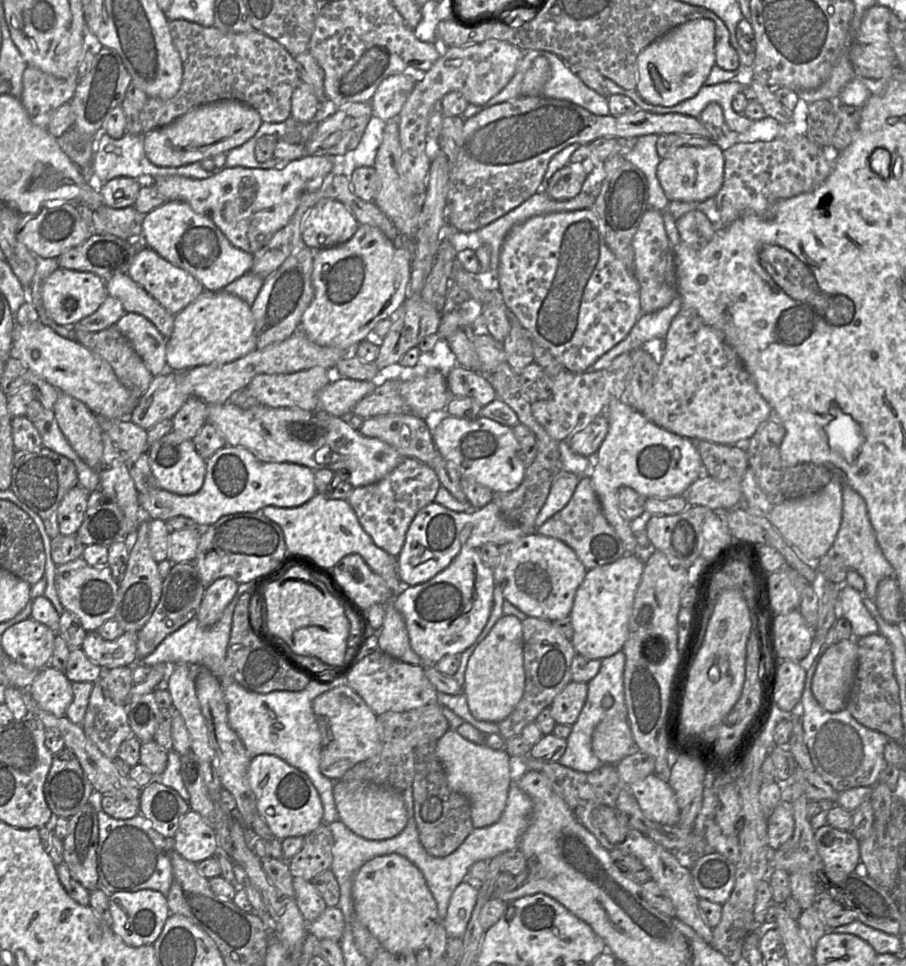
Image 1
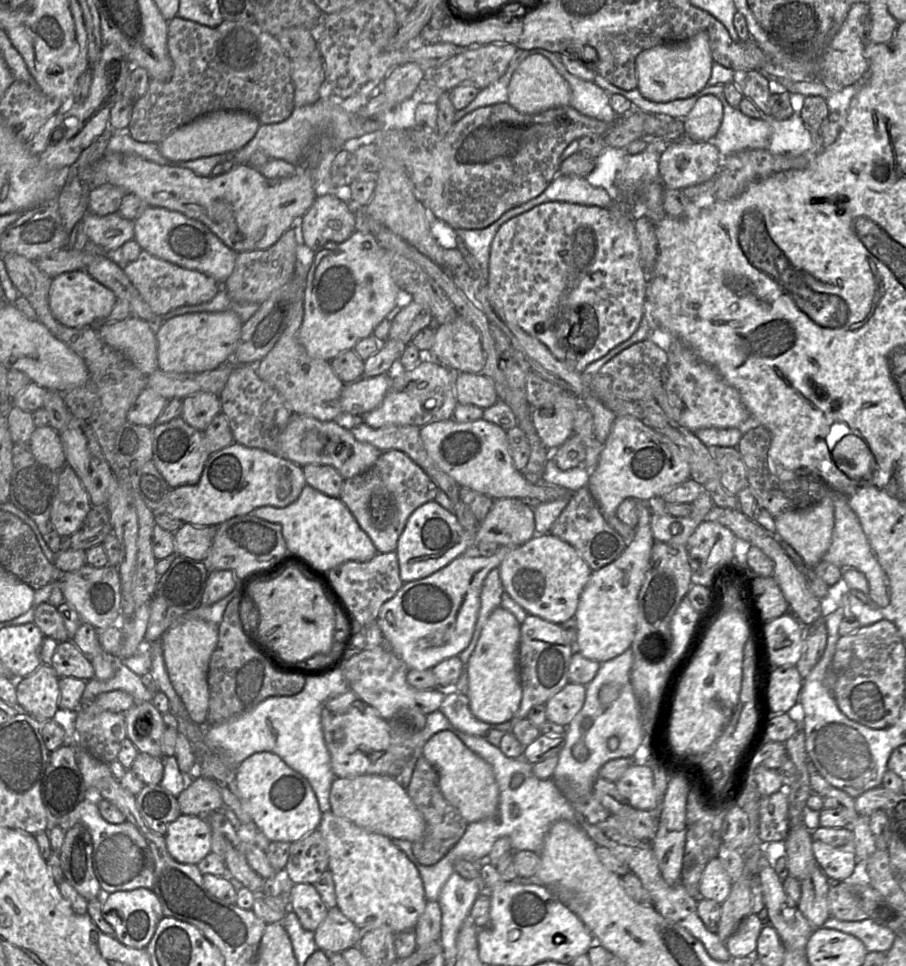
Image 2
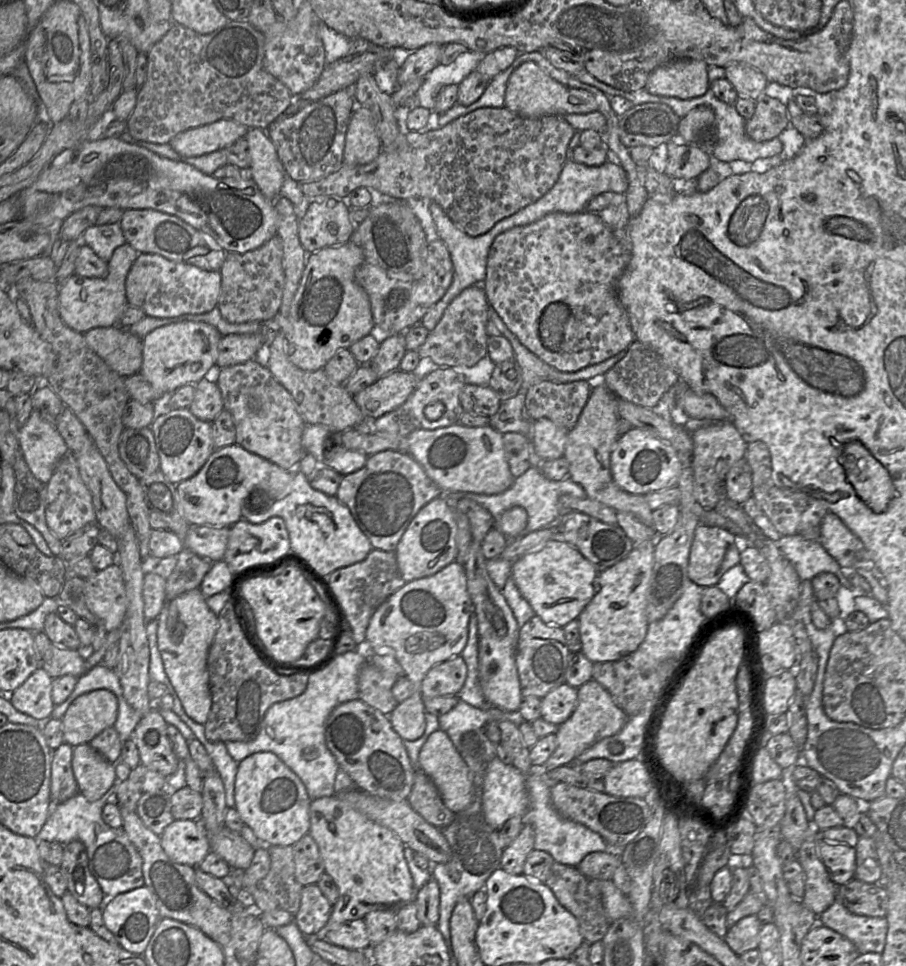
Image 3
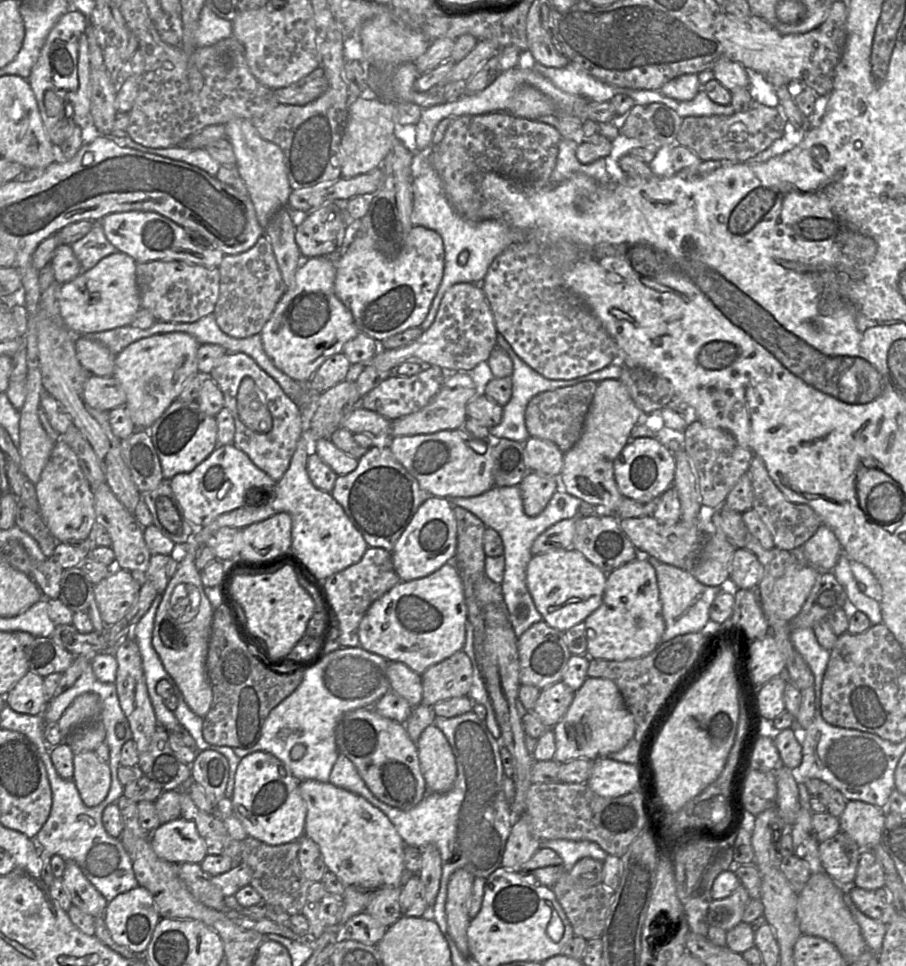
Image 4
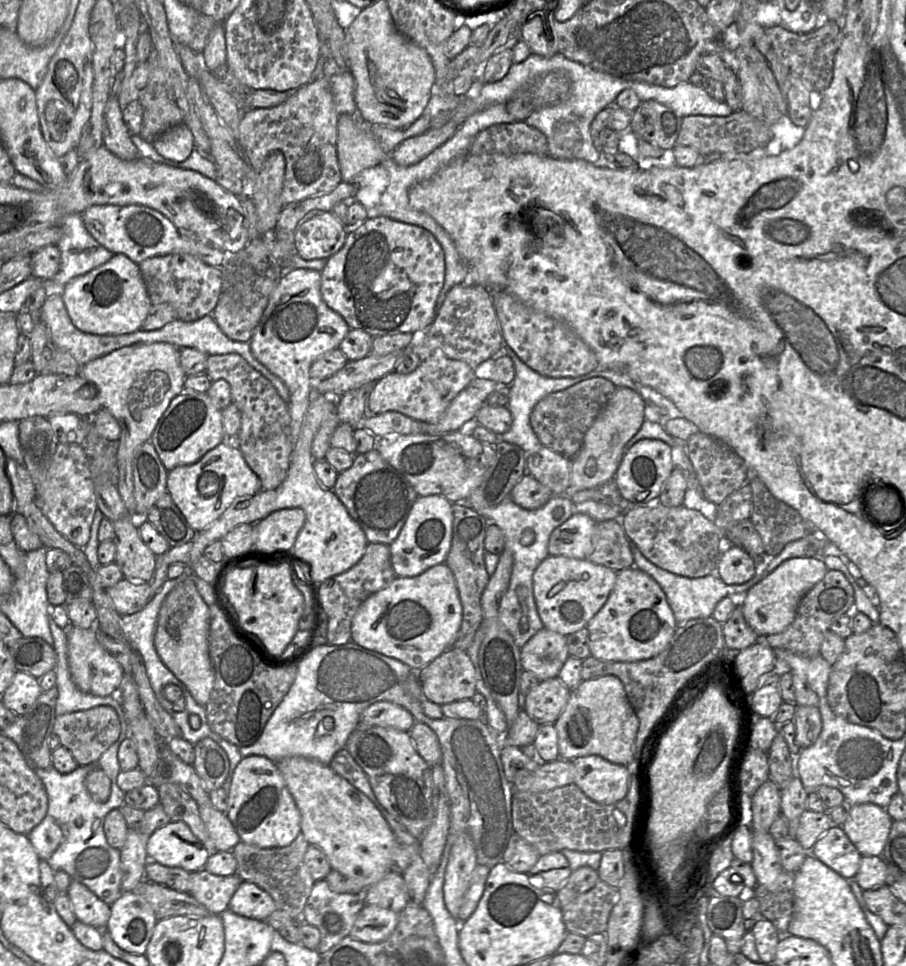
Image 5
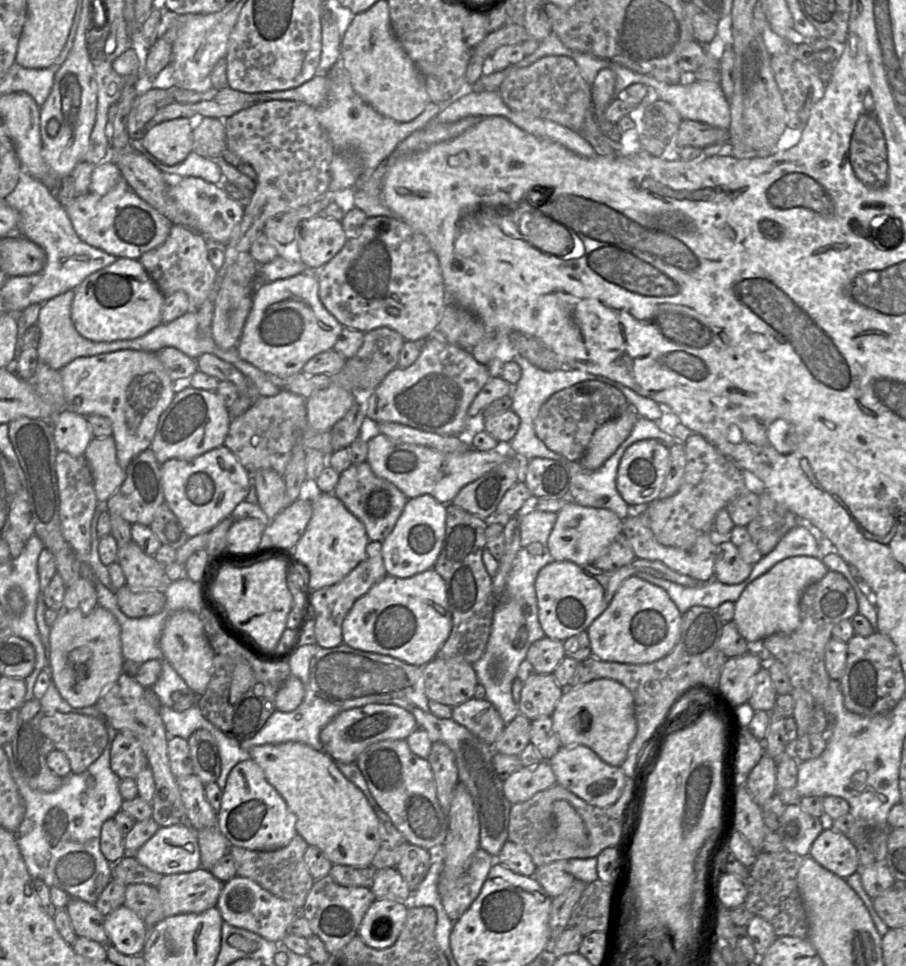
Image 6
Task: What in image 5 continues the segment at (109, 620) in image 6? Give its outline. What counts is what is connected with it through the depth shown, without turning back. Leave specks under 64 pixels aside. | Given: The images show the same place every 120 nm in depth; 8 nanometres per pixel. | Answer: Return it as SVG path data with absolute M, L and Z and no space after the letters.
M70 623L63 629L67 636L69 671L74 684L81 691L96 696L117 694L124 672L117 660L98 642L96 627L83 629Z

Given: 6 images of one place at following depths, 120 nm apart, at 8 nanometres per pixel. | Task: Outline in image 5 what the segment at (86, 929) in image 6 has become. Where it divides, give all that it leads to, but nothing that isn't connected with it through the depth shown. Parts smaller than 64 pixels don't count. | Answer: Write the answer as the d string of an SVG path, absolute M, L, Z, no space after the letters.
M71 880L66 893L78 921L98 929L106 928L111 914L110 905L98 898L84 884L75 880Z

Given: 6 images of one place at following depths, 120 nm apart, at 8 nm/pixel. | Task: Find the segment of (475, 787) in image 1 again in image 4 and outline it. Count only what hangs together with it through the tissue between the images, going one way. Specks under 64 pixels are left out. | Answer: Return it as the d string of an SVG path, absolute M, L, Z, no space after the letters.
M433 724L429 725L415 745L427 790L436 793L451 790L457 776L457 765L443 732Z

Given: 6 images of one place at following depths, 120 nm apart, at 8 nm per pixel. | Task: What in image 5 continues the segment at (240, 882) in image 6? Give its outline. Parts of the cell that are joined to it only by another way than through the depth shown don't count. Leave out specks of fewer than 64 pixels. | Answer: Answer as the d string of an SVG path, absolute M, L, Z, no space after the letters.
M242 881L229 902L228 910L242 917L263 921L278 910L278 906L266 891L254 883Z

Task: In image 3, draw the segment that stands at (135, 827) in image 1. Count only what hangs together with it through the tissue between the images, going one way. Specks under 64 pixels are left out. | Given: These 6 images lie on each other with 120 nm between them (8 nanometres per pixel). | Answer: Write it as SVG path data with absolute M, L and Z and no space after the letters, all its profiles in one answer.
M117 783L98 800L88 801L78 792L70 799L54 804L48 819L35 837L36 841L58 842L62 845L78 840L85 845L88 865L102 892L101 910L118 894L143 887L142 858L122 828L112 828L102 819L106 803L116 803Z

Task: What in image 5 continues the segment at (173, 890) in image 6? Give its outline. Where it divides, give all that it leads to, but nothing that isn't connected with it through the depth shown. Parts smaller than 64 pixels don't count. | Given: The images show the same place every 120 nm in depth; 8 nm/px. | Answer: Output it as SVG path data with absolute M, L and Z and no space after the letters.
M201 869L190 874L189 894L211 914L220 915L228 909L229 902L242 881L238 874L219 876Z

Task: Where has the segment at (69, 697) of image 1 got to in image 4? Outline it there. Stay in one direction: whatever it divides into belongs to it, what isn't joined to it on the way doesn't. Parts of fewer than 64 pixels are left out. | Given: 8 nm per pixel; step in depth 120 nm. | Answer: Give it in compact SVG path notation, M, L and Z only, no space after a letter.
M28 671L4 696L7 705L24 714L43 714L50 701L43 690L43 677Z

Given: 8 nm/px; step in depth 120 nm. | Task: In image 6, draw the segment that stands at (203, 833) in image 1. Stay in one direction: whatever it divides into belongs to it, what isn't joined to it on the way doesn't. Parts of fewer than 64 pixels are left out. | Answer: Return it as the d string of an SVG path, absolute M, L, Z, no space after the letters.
M184 825L160 827L135 852L135 858L149 870L161 875L195 871L201 867L196 832Z

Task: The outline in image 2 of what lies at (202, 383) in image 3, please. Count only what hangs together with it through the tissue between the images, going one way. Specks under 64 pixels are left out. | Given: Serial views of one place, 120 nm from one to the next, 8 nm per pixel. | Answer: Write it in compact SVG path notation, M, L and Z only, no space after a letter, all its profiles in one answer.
M201 392L182 399L180 417L198 431L204 431L219 413L221 413L219 395Z

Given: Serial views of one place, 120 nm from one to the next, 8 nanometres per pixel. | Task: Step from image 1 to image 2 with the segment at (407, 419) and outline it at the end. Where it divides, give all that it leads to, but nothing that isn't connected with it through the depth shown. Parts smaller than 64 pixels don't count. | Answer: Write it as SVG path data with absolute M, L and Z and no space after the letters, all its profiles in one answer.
M365 423L351 427L350 430L356 440L369 443L382 452L402 451L428 474L439 490L446 493L452 504L460 500L460 486L428 455L420 437L419 427L389 425L375 429Z

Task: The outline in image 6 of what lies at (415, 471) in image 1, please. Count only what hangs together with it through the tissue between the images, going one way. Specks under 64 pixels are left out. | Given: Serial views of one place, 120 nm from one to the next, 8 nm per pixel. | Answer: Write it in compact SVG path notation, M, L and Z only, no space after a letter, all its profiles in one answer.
M367 461L351 464L340 473L333 494L365 526L368 538L372 542L382 542L394 529L408 498L395 485L377 477Z

